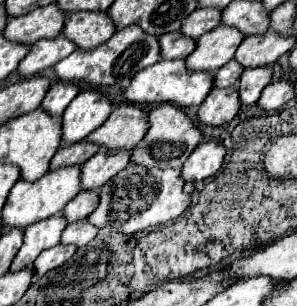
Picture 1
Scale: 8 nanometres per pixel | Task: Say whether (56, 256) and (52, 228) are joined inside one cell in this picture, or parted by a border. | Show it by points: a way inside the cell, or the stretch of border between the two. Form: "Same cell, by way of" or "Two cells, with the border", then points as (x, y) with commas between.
Two cells, with the border (31, 268), (34, 265), (36, 258), (44, 250), (47, 250), (48, 248), (53, 248), (54, 246), (57, 246), (60, 243)

